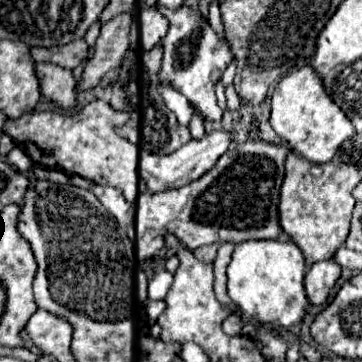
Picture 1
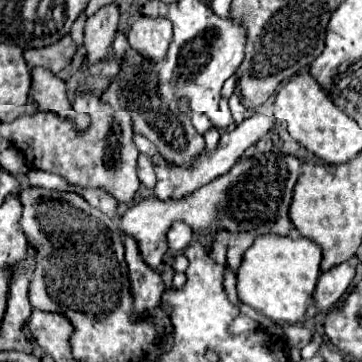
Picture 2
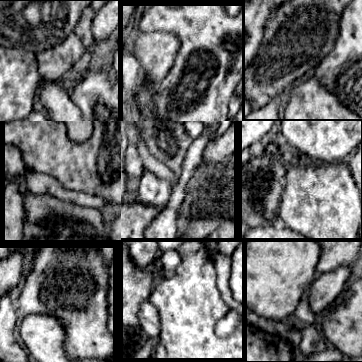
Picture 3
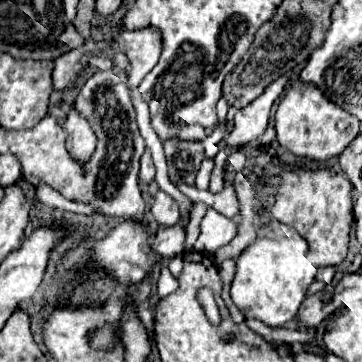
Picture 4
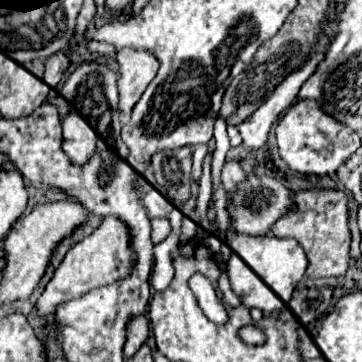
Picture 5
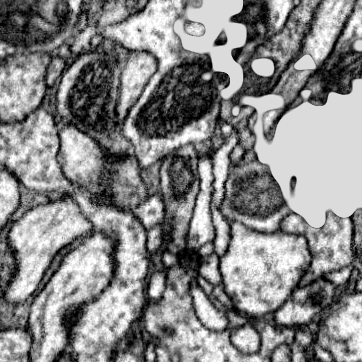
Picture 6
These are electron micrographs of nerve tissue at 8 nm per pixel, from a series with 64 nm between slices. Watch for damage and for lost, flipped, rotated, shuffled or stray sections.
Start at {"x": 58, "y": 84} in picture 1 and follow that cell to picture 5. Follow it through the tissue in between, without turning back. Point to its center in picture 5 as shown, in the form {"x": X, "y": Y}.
{"x": 80, "y": 141}

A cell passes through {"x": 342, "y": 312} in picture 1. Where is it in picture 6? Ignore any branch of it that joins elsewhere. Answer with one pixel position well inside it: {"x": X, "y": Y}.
{"x": 354, "y": 332}

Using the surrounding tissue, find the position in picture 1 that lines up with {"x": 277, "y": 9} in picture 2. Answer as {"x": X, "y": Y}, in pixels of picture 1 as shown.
{"x": 273, "y": 9}

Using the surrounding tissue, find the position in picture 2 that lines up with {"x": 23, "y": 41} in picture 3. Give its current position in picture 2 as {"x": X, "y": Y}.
{"x": 20, "y": 40}

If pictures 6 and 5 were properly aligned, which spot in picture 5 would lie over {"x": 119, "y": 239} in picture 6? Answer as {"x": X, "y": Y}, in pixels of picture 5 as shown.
{"x": 123, "y": 235}

